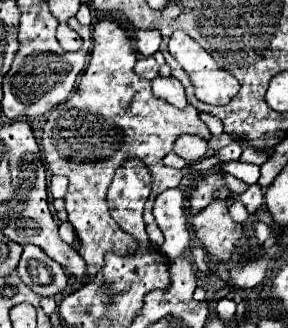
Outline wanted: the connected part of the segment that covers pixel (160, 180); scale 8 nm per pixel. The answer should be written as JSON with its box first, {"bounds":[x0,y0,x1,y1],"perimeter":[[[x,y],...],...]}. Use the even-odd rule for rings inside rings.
{"bounds":[42,20,210,280],"perimeter":[[[100,20],[94,26],[94,48],[90,56],[90,66],[82,74],[76,94],[72,94],[64,104],[56,106],[44,124],[42,148],[48,168],[52,174],[62,174],[70,180],[64,202],[68,220],[72,222],[80,240],[78,252],[88,266],[86,280],[92,280],[96,272],[104,266],[104,252],[127,256],[133,254],[137,247],[134,238],[114,222],[106,204],[106,190],[118,166],[128,158],[140,158],[150,168],[154,186],[146,202],[144,222],[150,242],[160,246],[164,236],[156,228],[152,206],[160,192],[176,188],[182,178],[180,170],[164,166],[162,160],[168,152],[172,152],[176,138],[182,134],[200,134],[204,138],[210,138],[210,132],[206,124],[198,118],[198,110],[194,106],[188,104],[184,110],[178,110],[162,98],[156,98],[152,94],[150,82],[132,72],[134,64],[136,50],[128,32],[114,20]]]}

